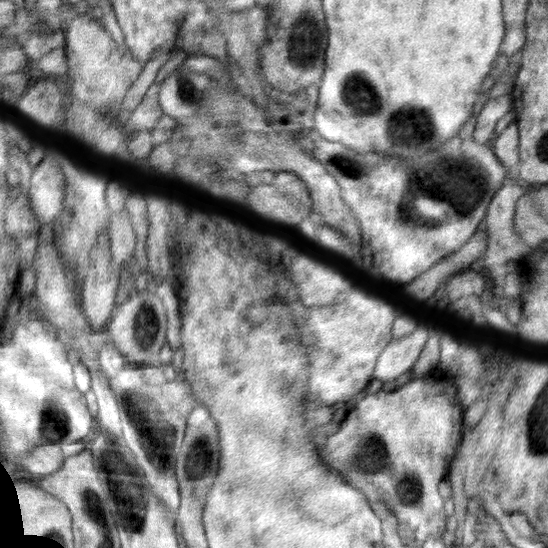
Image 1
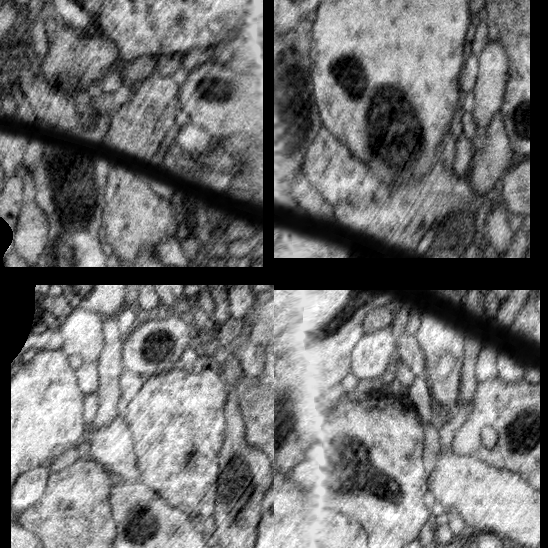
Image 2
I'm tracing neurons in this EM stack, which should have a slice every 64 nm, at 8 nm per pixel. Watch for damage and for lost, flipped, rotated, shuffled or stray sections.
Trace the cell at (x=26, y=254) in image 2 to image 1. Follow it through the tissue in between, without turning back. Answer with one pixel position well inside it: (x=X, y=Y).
(x=49, y=185)

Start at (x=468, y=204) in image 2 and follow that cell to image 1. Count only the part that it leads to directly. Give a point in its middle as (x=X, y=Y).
(x=422, y=212)

